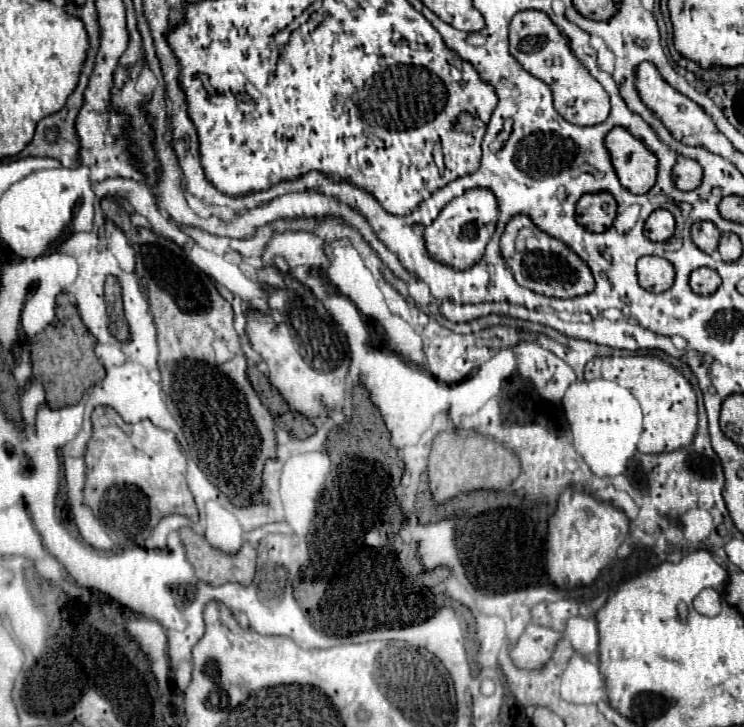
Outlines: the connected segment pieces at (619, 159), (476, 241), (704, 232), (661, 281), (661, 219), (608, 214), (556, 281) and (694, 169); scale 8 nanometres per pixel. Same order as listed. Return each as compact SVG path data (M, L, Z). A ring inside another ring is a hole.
M613 128L605 138L605 146L625 188L635 194L647 194L655 186L657 156L627 128Z
M471 188L459 198L453 198L437 216L437 220L425 228L425 246L431 256L437 256L443 264L453 268L469 268L475 264L483 252L487 242L491 240L499 216L499 204L495 194L489 188Z
M703 220L703 222L695 222L691 226L691 238L693 238L697 248L701 248L707 254L713 254L717 250L717 246L719 246L721 232L713 222Z
M643 256L637 262L639 284L649 292L665 292L675 282L675 268L663 256Z
M655 210L645 222L645 236L653 242L665 242L673 236L675 218L669 210Z
M609 192L585 194L577 202L577 220L591 232L605 232L617 216L617 200Z
M517 214L507 222L505 232L501 236L501 252L503 252L505 262L513 270L515 280L521 286L525 286L537 294L555 296L555 298L573 298L573 296L583 296L583 294L589 294L595 290L595 278L591 274L591 268L567 244L563 244L561 240L539 230L535 226L535 222L525 214ZM523 228L533 230L533 236L527 238L527 244L525 244L527 248L523 252L519 252L515 248L515 240Z
M681 156L673 166L673 176L679 190L695 190L703 182L703 168L697 160Z

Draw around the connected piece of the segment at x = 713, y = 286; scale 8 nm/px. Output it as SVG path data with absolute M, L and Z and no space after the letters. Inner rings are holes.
M697 268L691 272L691 290L703 296L713 294L721 286L721 276L713 268Z

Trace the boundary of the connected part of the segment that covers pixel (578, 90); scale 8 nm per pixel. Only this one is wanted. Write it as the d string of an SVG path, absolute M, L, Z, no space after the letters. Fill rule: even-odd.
M523 10L513 16L509 24L509 50L529 74L551 86L555 110L567 122L577 126L595 126L607 120L611 112L609 94L577 60L569 46L569 38L545 12Z

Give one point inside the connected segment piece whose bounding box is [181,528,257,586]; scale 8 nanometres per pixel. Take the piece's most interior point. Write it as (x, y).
(213, 566)

